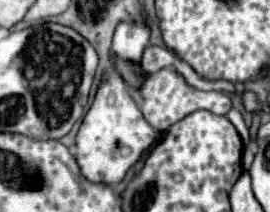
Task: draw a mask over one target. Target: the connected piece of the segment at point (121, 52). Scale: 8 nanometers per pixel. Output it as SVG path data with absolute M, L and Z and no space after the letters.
M121 23L113 37L113 55L129 63L141 63L143 51L149 45L149 29L143 23Z

